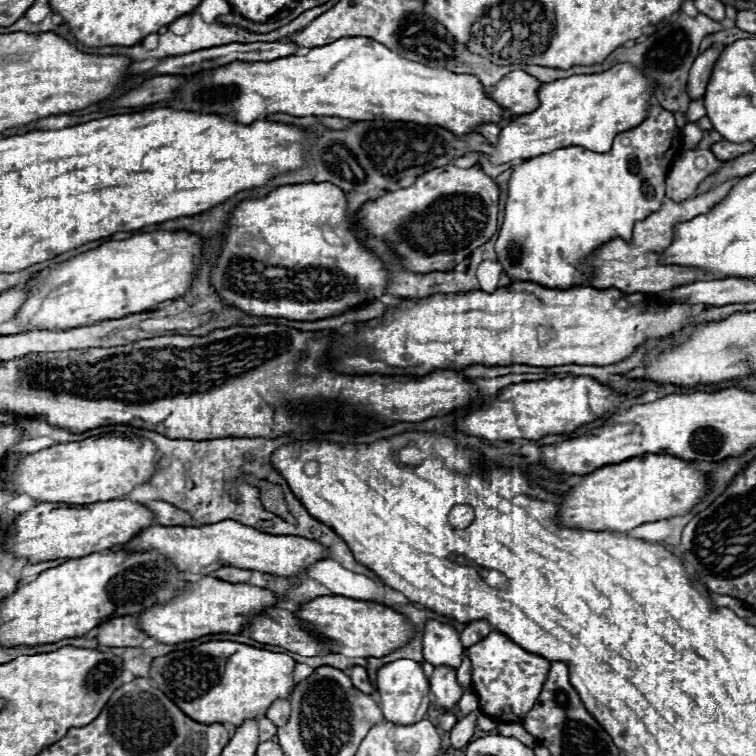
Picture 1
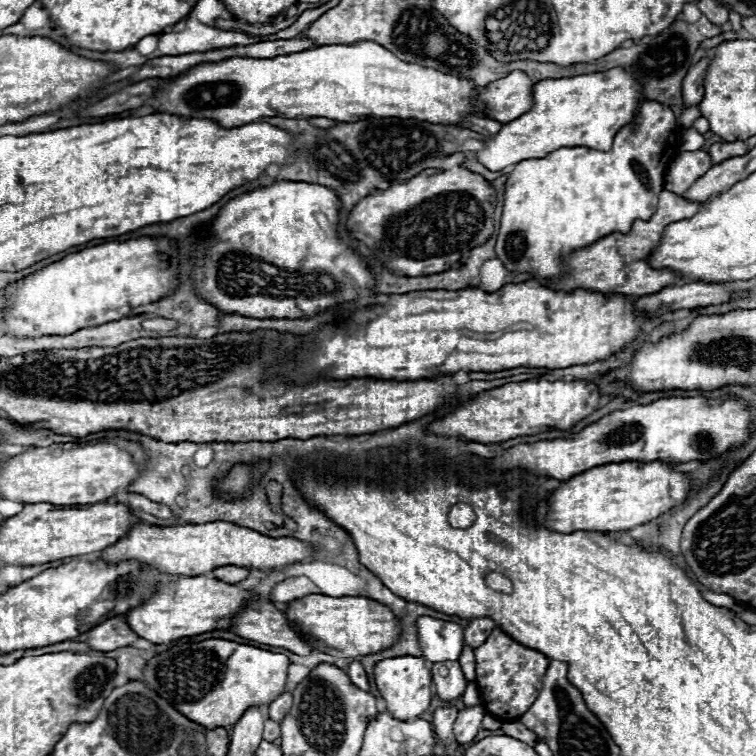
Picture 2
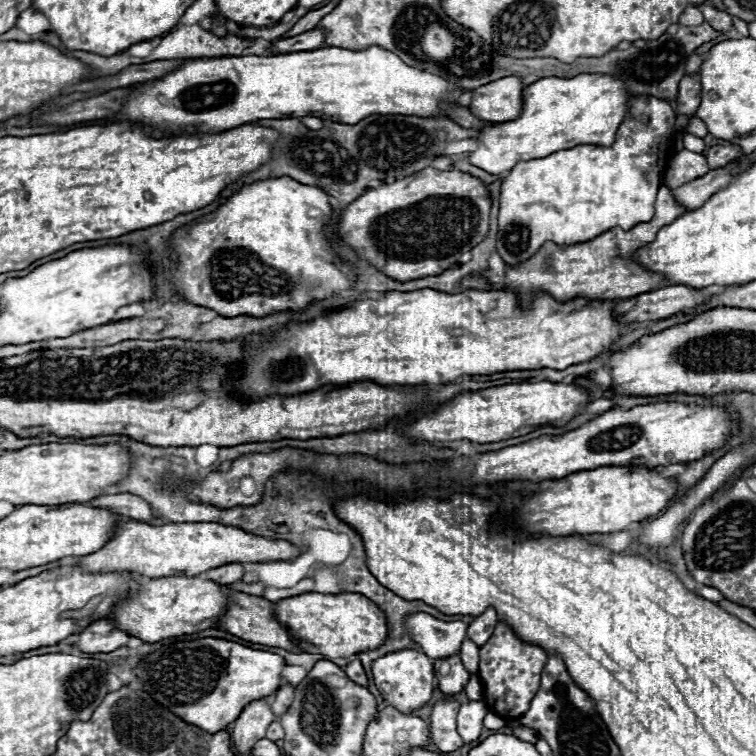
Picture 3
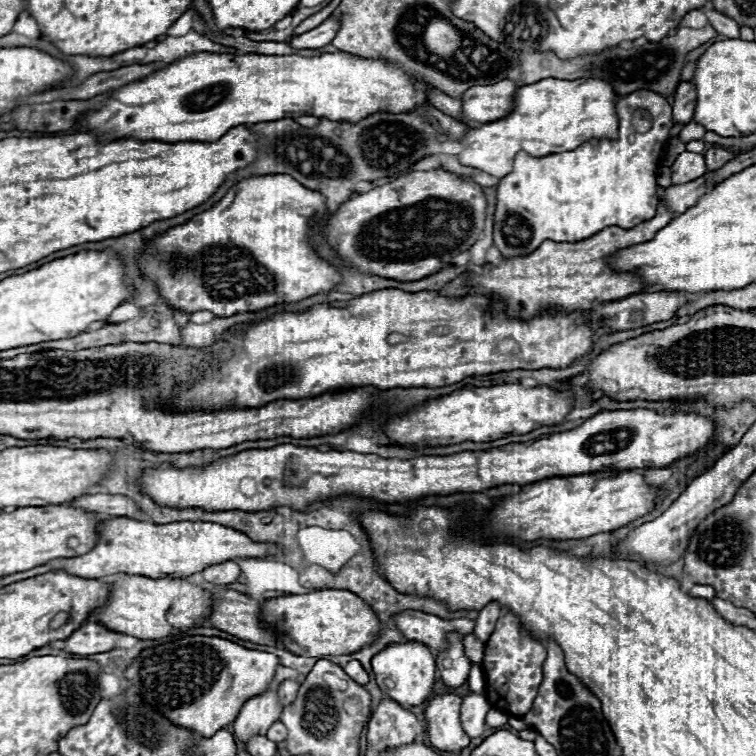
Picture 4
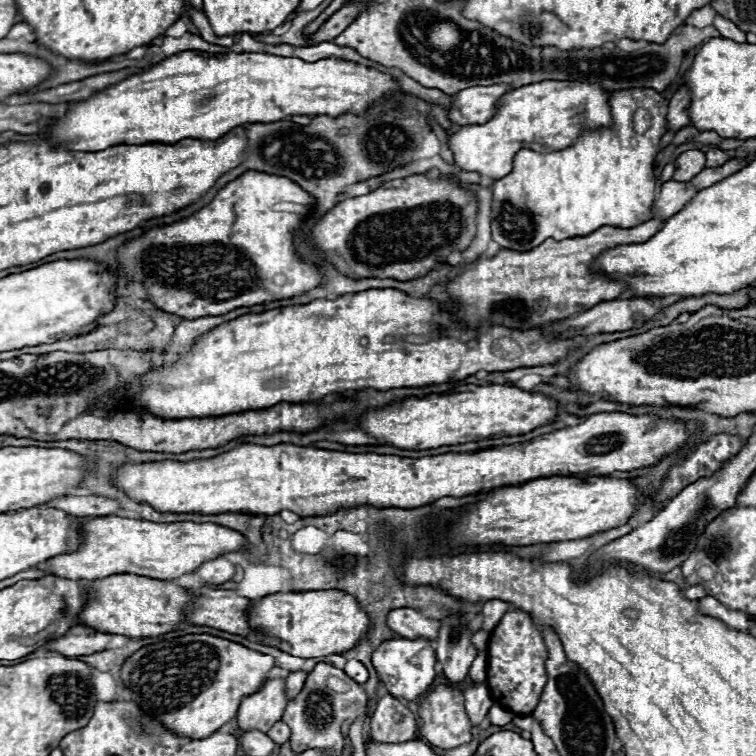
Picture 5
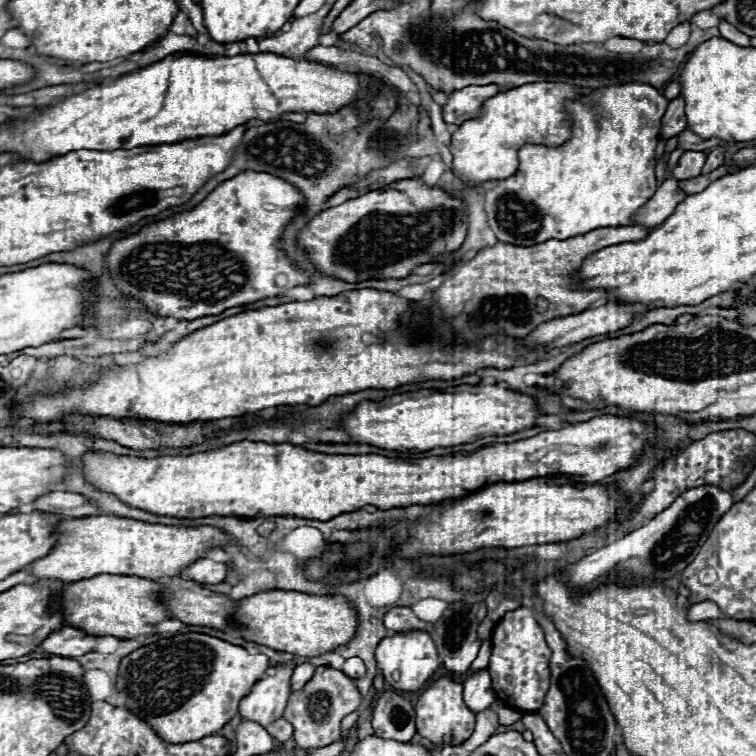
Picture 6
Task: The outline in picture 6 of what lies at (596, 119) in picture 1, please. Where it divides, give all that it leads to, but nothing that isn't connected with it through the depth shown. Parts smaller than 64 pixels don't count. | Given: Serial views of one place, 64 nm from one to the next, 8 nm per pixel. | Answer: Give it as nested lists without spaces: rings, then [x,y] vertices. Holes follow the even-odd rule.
[[[536,82],[500,92],[482,104],[480,116],[466,120],[452,134],[450,170],[468,186],[504,180],[518,172],[518,150],[526,142],[560,146],[570,138],[572,120],[564,112],[564,100],[578,98],[582,88],[565,83]]]

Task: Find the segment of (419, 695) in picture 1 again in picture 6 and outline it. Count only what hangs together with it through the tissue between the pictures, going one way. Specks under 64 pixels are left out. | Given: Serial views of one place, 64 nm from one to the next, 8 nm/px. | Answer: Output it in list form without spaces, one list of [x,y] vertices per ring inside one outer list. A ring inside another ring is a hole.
[[[410,630],[410,632],[396,632],[388,638],[384,638],[376,648],[376,662],[380,664],[380,670],[384,674],[384,680],[400,692],[414,692],[420,690],[430,676],[440,666],[436,646],[428,632],[424,630]]]

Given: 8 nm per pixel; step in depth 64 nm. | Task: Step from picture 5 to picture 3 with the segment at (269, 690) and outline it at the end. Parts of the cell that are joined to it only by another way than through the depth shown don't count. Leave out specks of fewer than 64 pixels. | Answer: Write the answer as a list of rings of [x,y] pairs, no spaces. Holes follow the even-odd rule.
[[[262,698],[250,702],[238,720],[232,726],[232,742],[234,742],[234,752],[238,754],[250,754],[252,746],[266,736],[266,728],[276,720],[272,708],[272,700]]]

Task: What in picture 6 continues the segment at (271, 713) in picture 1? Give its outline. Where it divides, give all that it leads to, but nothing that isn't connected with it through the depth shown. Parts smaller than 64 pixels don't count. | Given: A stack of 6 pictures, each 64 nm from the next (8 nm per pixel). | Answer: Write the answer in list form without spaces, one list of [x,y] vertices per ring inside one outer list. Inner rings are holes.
[[[304,662],[304,664],[296,666],[296,670],[292,674],[292,692],[300,690],[310,680],[310,676],[314,676],[314,670],[316,670],[316,666],[310,664],[310,662]]]

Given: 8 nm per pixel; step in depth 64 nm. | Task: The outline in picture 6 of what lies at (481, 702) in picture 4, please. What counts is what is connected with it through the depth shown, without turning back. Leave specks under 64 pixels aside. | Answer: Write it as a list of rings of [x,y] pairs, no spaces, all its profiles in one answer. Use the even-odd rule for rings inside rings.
[[[488,670],[474,672],[466,682],[464,682],[464,702],[472,712],[482,712],[490,708],[496,702],[494,690],[492,690],[492,680]]]

